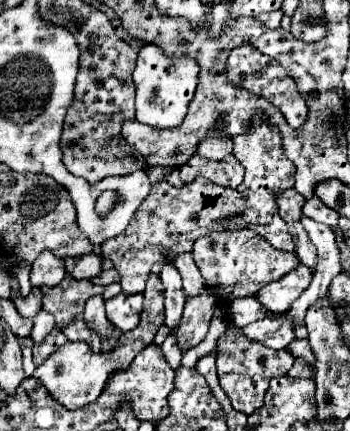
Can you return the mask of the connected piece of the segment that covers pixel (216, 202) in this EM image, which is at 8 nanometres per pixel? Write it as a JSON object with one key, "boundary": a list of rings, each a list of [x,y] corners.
{"boundary":[[[261,114],[253,120],[253,130],[247,134],[239,134],[233,138],[233,154],[245,168],[245,178],[237,188],[225,188],[215,186],[213,182],[205,178],[197,178],[191,184],[185,184],[183,188],[175,188],[169,182],[155,184],[141,204],[139,212],[151,212],[155,214],[159,228],[155,230],[155,238],[147,234],[139,234],[139,220],[135,230],[135,216],[129,228],[125,228],[123,234],[105,240],[101,244],[103,258],[111,260],[115,270],[121,274],[121,288],[129,294],[142,293],[151,273],[151,266],[155,262],[165,264],[173,262],[177,254],[191,252],[193,242],[209,232],[215,230],[233,230],[233,228],[251,228],[257,234],[261,234],[273,248],[283,252],[293,252],[293,238],[287,230],[285,220],[277,212],[277,192],[283,192],[287,188],[293,188],[293,162],[285,158],[281,152],[281,138],[279,132],[269,128],[267,122],[263,122]]]}

